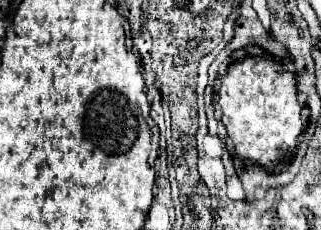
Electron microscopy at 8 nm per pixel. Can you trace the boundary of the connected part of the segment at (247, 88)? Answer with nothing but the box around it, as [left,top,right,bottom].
[217,56,303,172]

